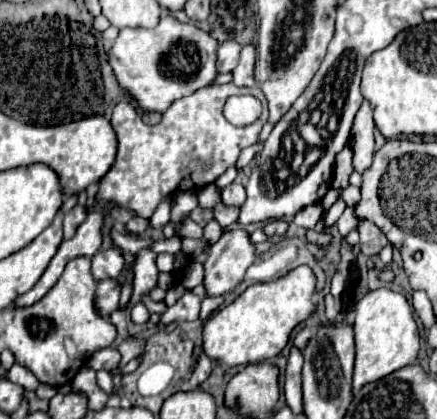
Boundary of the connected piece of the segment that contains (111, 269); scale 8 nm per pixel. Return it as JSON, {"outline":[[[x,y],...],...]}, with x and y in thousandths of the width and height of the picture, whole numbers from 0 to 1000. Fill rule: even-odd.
{"outline":[[[254,592],[240,601],[222,601],[208,616],[208,649],[217,668],[240,663],[272,663],[272,654],[286,644],[286,616],[272,592]]]}

